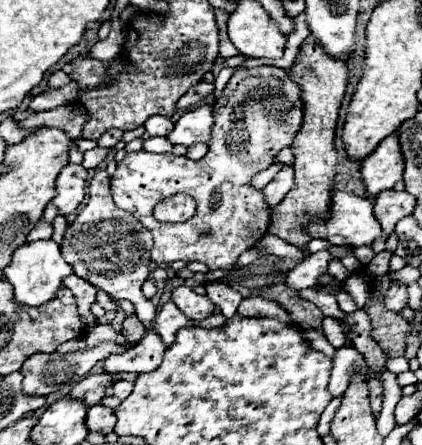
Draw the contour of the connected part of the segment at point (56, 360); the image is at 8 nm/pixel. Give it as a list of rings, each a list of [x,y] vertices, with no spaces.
[[[99,343],[93,349],[85,349],[85,351],[77,351],[77,353],[35,353],[31,355],[25,363],[23,363],[23,393],[25,395],[35,395],[35,397],[47,397],[55,391],[61,391],[67,385],[75,385],[77,381],[81,381],[91,367],[101,361],[107,359],[111,353],[123,353],[129,349],[129,343]]]

